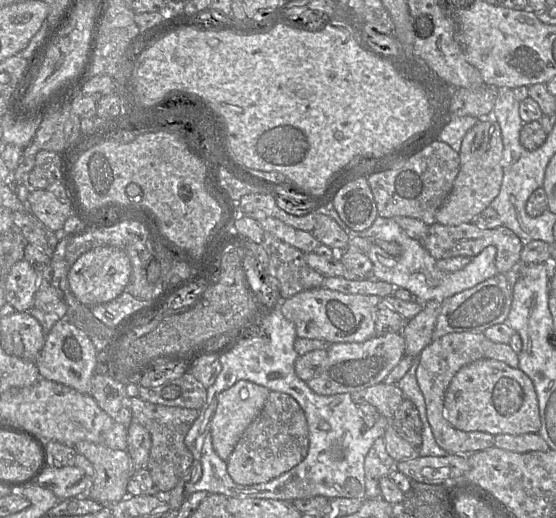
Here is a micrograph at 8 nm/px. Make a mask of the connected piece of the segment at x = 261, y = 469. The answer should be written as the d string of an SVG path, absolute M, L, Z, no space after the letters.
M270 391L262 410L245 429L227 459L228 474L240 485L268 482L299 464L306 457L308 447L308 425L299 403L289 394Z

